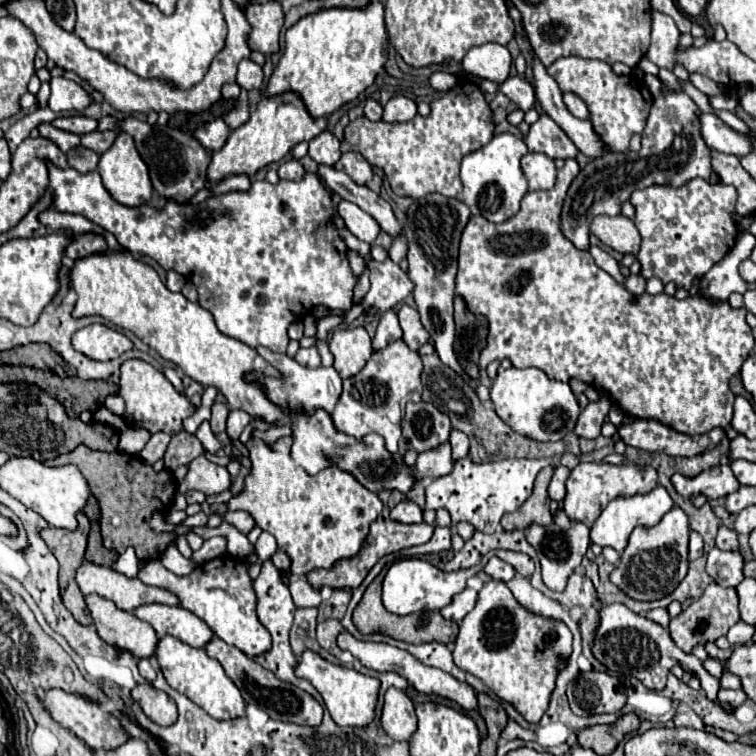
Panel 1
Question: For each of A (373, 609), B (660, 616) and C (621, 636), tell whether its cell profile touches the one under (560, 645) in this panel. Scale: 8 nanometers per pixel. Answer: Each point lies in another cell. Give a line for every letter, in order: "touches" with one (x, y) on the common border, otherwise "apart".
A: touches (457, 633)
B: apart
C: apart

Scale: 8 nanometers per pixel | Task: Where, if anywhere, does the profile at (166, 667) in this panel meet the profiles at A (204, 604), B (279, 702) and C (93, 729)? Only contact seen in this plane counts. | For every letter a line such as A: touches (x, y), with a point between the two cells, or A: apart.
A: apart
B: touches (226, 674)
C: apart

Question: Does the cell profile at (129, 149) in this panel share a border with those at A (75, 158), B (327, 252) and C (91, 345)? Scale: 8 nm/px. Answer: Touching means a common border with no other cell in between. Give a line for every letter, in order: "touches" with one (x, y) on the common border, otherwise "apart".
A: touches (98, 162)
B: touches (113, 197)
C: apart

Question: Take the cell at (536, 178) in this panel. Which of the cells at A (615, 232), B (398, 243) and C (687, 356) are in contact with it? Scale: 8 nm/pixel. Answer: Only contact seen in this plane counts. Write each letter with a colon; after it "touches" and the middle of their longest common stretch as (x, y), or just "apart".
A: apart
B: apart
C: touches (546, 189)

